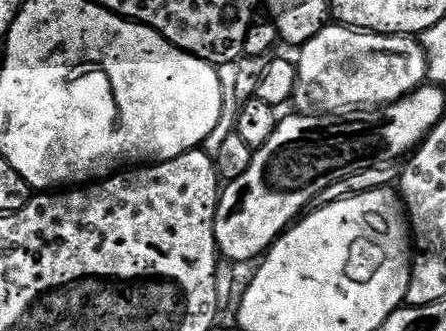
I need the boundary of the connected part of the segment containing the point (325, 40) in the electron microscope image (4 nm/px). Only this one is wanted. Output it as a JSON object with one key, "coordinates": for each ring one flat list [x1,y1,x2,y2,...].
{"coordinates":[[330,23,306,45,300,46,297,66,297,82,291,102,301,115,337,115,354,107,380,107,414,93,426,84,429,72,427,59,420,40,409,35,391,33,367,33,364,29,351,29,340,23]]}

